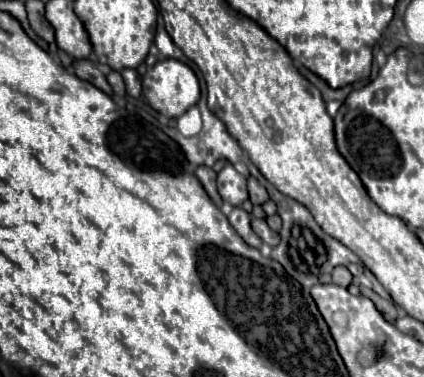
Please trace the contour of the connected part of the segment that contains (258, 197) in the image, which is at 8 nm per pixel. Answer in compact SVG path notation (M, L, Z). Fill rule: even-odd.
M249 175L247 185L249 185L249 199L251 199L251 203L261 205L261 203L265 203L265 201L269 199L269 195L267 195L265 187L263 187L255 177L251 177L251 175Z

